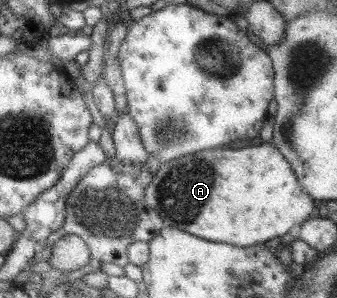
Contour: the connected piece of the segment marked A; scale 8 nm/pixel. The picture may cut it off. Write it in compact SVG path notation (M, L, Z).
M255 141L255 146L245 146L237 150L200 150L167 163L160 163L158 169L151 182L145 186L144 198L147 206L159 214L164 225L183 230L208 242L223 242L239 247L267 244L271 238L292 233L317 212L315 202L299 187L290 164L272 143Z

